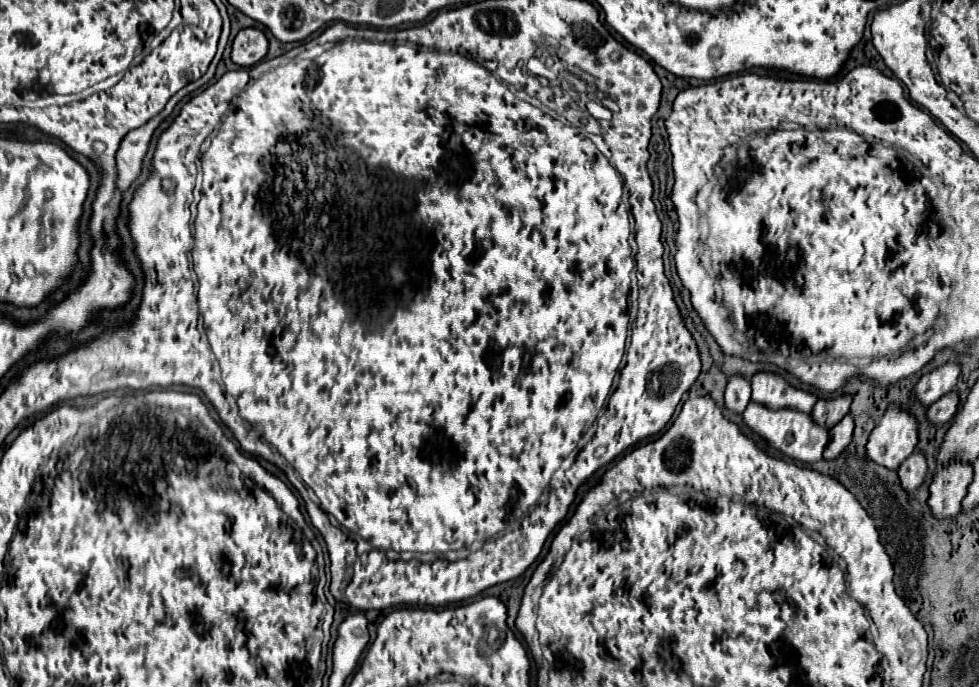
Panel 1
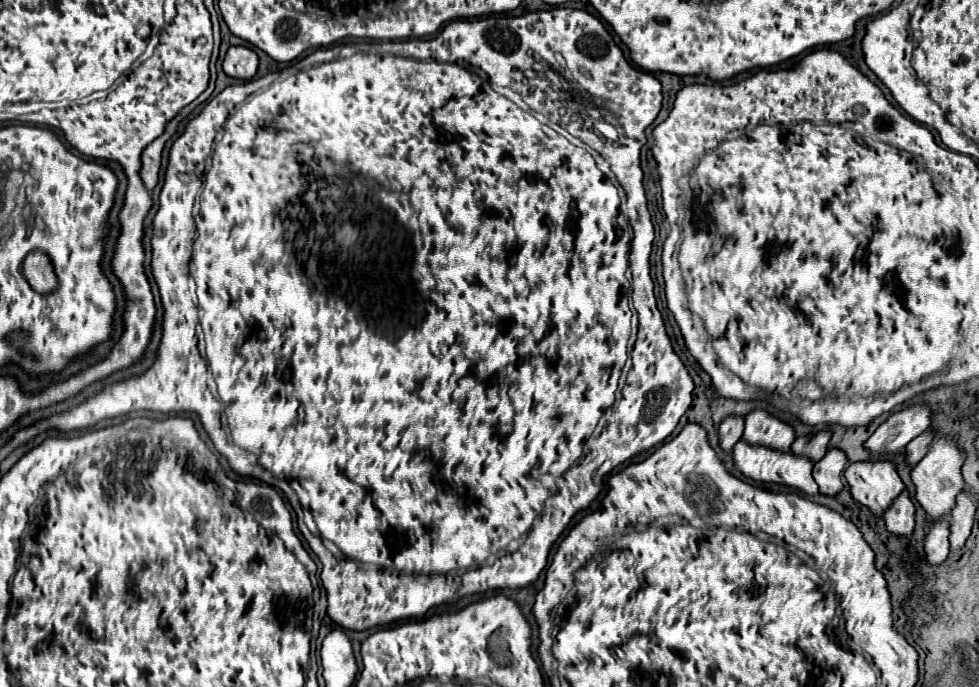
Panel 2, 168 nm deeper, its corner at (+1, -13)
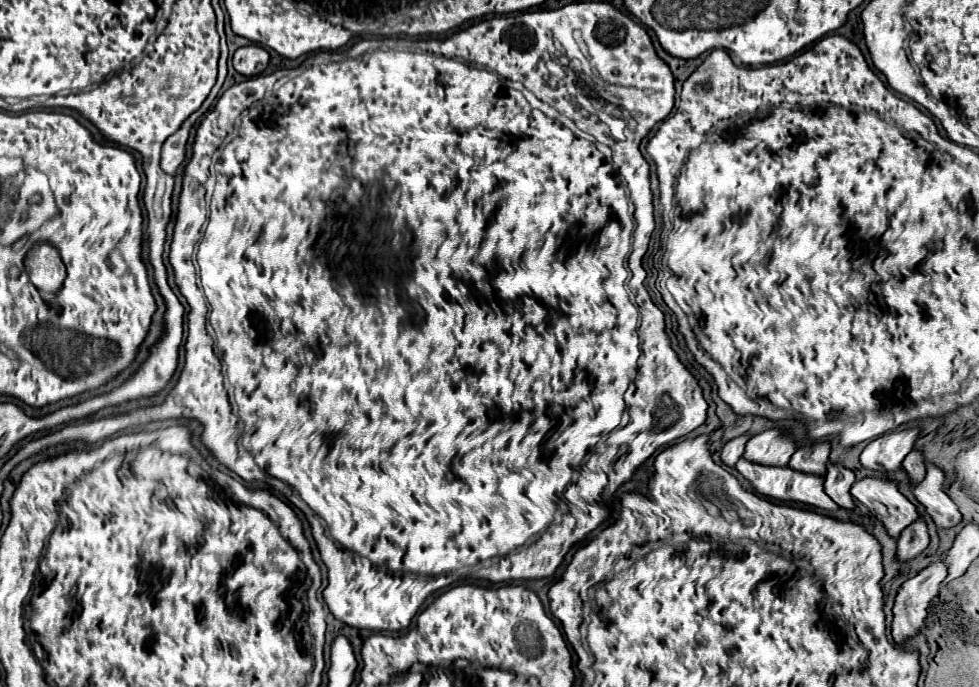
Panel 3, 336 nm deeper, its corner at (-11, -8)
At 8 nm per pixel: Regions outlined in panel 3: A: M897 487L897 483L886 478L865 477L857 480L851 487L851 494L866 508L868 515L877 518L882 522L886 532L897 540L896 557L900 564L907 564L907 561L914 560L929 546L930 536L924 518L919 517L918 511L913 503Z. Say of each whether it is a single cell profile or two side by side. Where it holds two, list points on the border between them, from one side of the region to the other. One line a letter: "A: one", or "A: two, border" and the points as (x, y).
A: two, border (919, 518), (910, 524), (897, 540)

